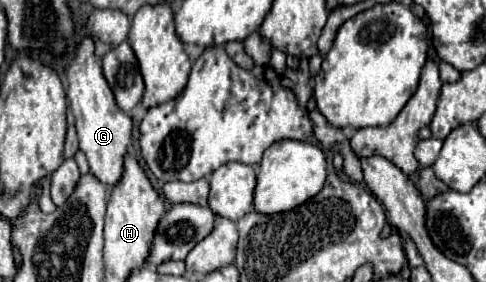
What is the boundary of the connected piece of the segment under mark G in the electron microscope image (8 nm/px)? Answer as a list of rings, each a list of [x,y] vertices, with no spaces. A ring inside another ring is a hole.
[[[83,36],[75,50],[75,58],[67,66],[67,84],[67,100],[75,114],[79,148],[89,160],[91,174],[95,174],[103,184],[115,186],[123,174],[123,158],[131,146],[131,118],[119,110],[115,102],[115,96],[101,70],[101,58],[95,56],[91,36]]]

